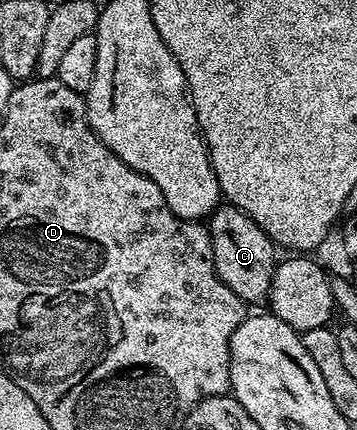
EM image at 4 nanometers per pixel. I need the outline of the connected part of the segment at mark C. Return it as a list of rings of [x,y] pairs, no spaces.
[[[220,203],[209,217],[209,231],[213,246],[213,266],[215,272],[241,298],[243,303],[254,306],[268,299],[271,290],[271,279],[277,263],[277,245],[269,239],[236,204]]]

